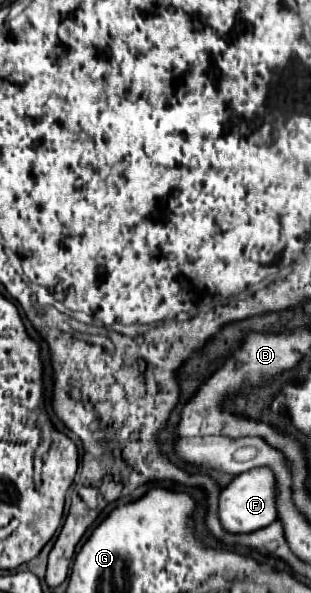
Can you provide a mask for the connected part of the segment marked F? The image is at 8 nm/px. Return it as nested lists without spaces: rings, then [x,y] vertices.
[[[258,467],[234,477],[220,493],[220,521],[222,527],[232,533],[250,533],[276,521],[276,477],[272,469]]]

